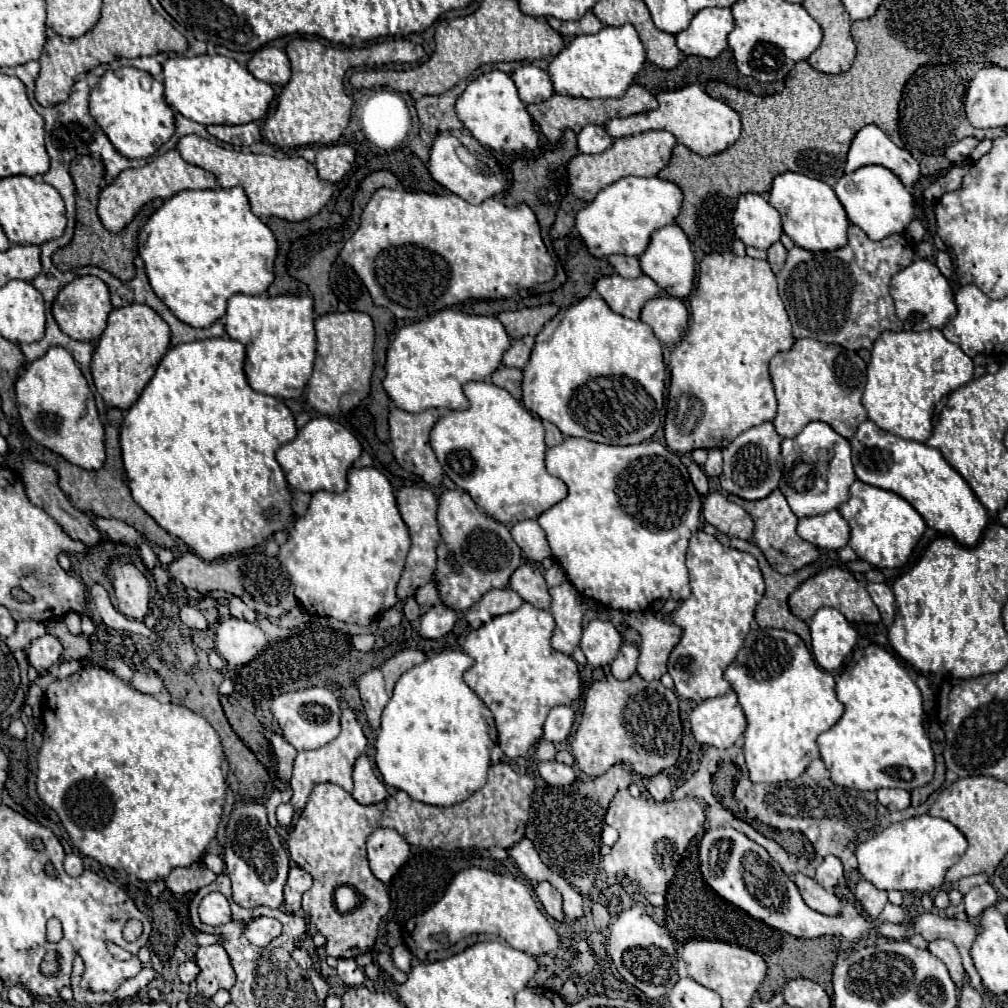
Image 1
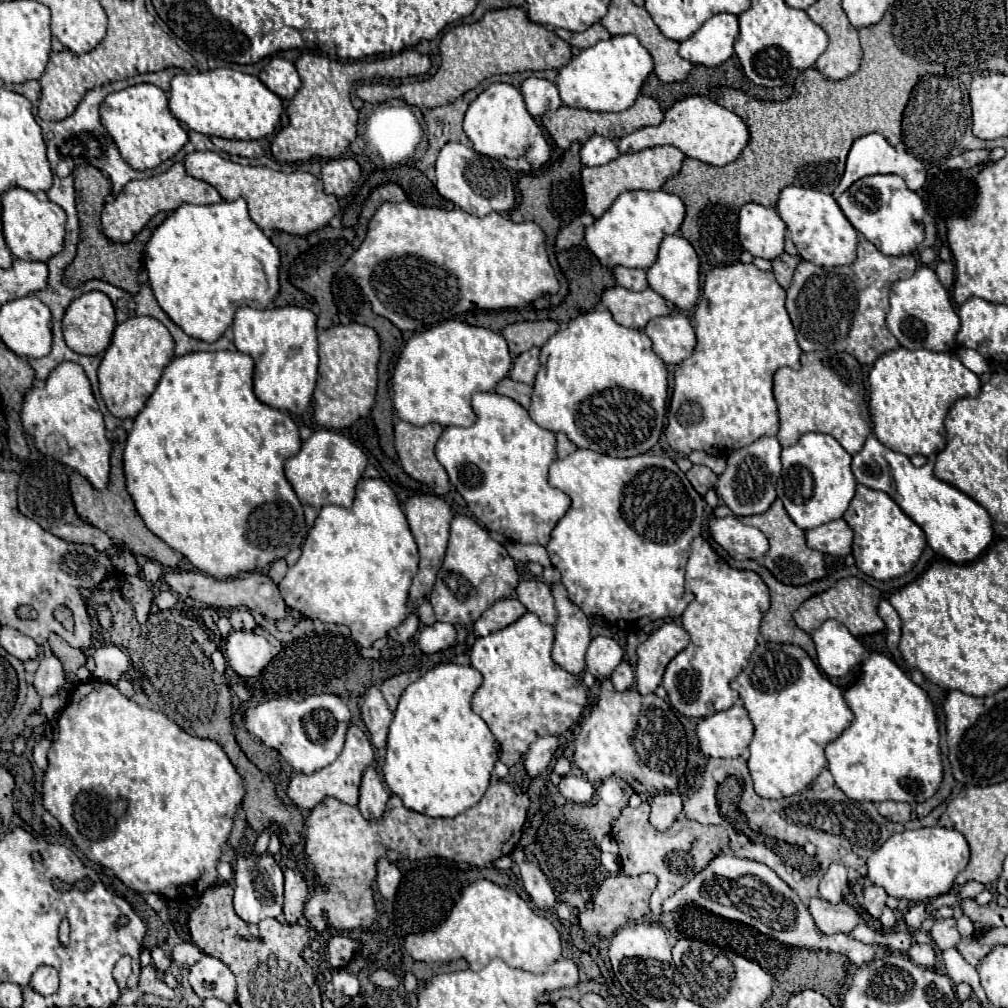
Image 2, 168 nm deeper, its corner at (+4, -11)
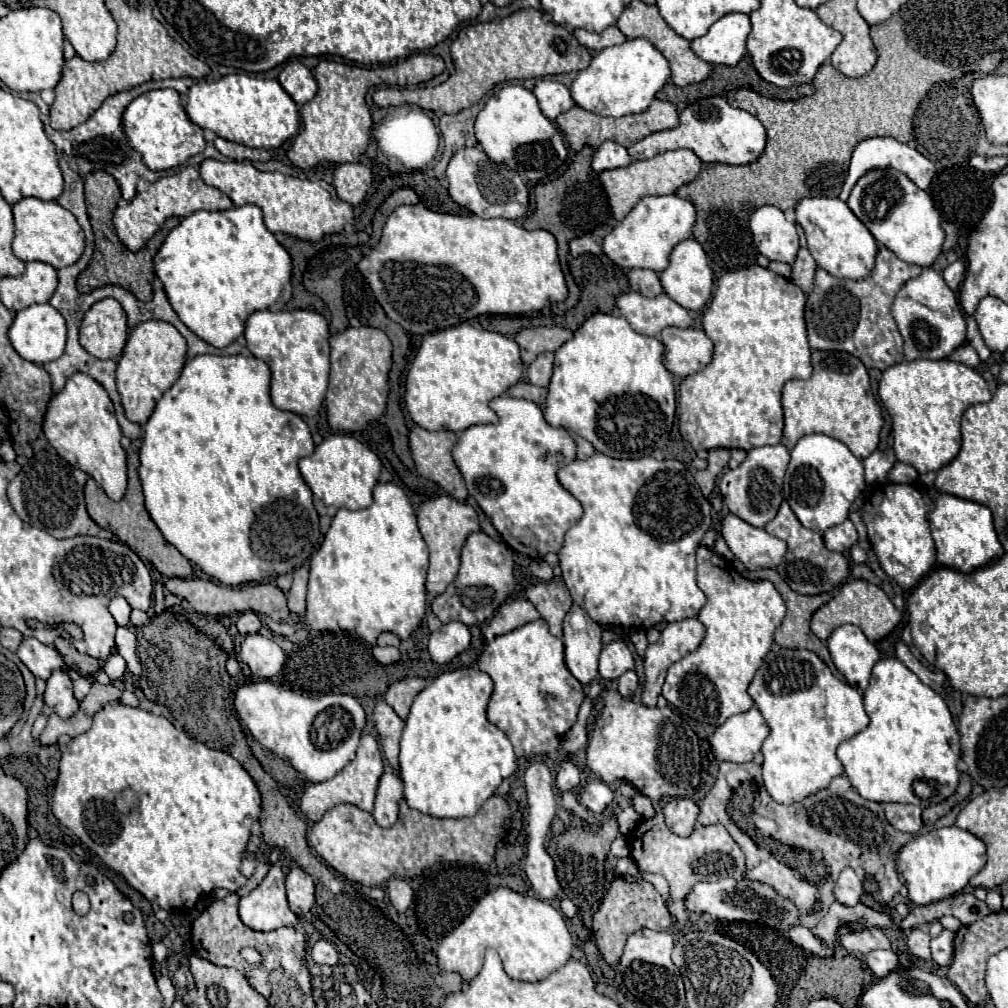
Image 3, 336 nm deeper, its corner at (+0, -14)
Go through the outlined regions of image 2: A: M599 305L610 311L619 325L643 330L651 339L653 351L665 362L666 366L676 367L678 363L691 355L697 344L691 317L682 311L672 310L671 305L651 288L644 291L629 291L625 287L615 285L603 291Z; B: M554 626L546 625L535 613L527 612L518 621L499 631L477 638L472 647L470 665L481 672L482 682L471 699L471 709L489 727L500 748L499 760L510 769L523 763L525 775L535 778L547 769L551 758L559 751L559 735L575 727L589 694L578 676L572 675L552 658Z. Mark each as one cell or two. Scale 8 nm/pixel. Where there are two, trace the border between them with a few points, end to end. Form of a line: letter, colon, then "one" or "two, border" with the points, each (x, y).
A: two, border (671, 309), (668, 314), (651, 318), (644, 325), (643, 329)
B: two, border (558, 736), (556, 734), (539, 736), (528, 747), (522, 762)

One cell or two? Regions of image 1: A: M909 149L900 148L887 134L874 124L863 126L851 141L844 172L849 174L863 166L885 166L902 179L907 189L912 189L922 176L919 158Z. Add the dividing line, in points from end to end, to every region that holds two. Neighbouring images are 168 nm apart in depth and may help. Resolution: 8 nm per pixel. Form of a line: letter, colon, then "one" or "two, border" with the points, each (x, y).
A: one

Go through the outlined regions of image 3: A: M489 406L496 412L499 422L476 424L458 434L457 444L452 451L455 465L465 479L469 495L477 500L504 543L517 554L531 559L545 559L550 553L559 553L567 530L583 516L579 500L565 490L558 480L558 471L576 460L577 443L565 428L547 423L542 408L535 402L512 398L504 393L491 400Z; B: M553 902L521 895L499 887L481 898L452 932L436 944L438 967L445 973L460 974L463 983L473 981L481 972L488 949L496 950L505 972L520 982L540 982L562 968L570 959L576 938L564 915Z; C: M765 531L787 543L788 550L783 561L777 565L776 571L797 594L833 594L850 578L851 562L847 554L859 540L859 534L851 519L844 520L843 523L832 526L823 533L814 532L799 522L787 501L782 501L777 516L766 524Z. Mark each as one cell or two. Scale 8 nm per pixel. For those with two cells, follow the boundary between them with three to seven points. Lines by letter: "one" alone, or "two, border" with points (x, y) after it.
A: one
B: one
C: two, border (822, 533), (823, 543), (829, 549), (846, 554)

